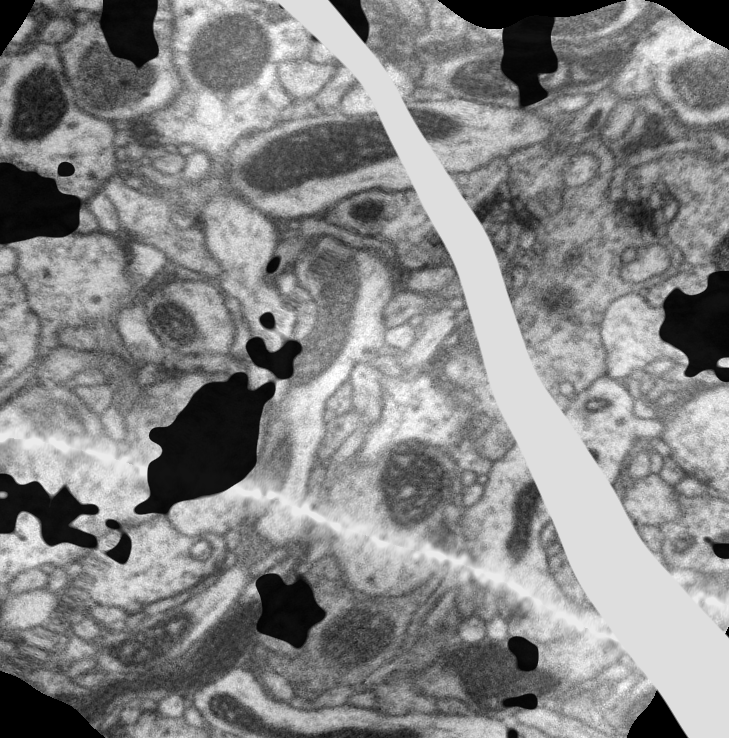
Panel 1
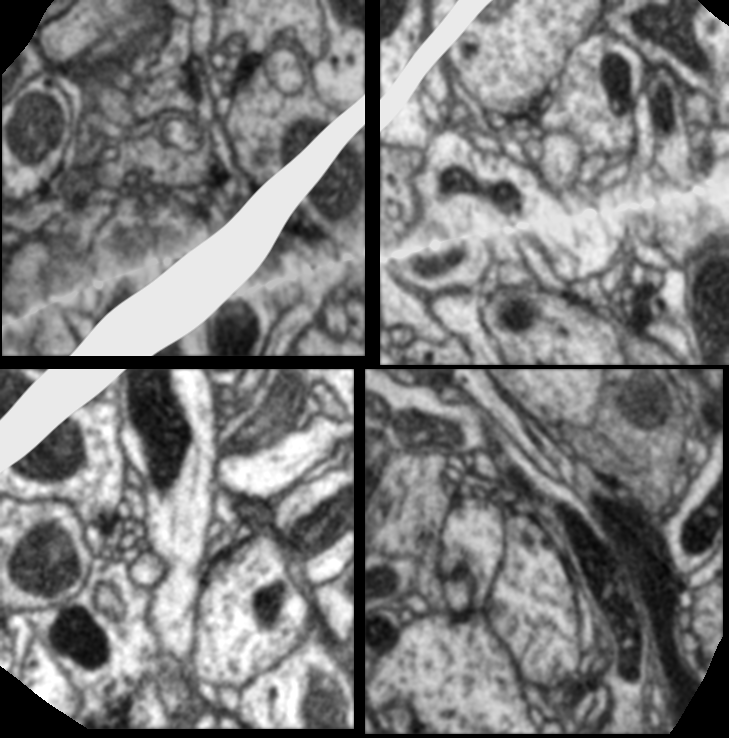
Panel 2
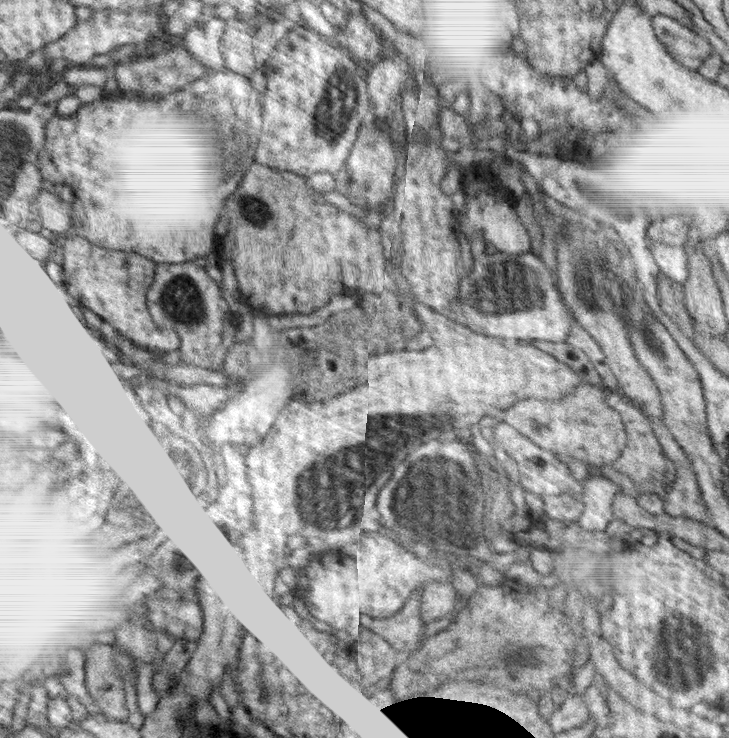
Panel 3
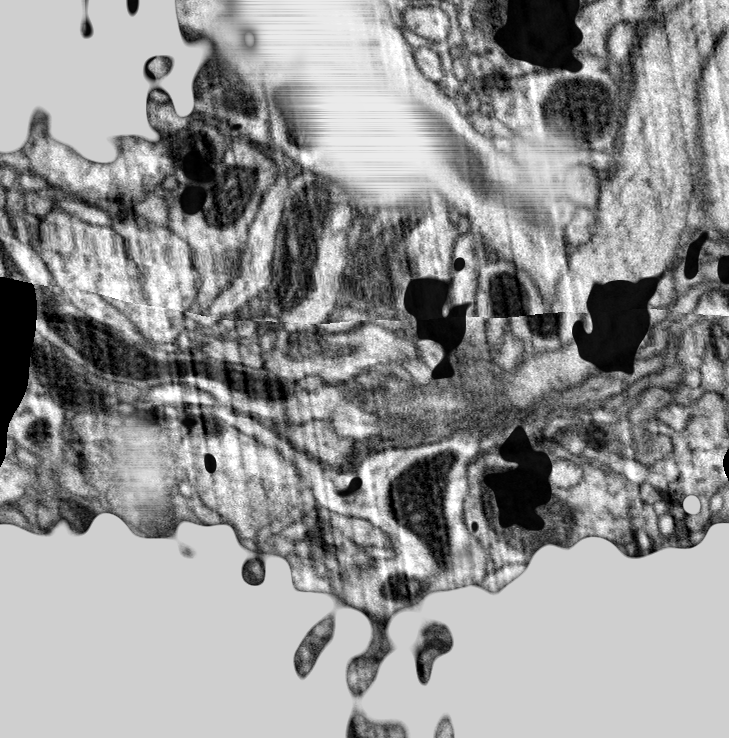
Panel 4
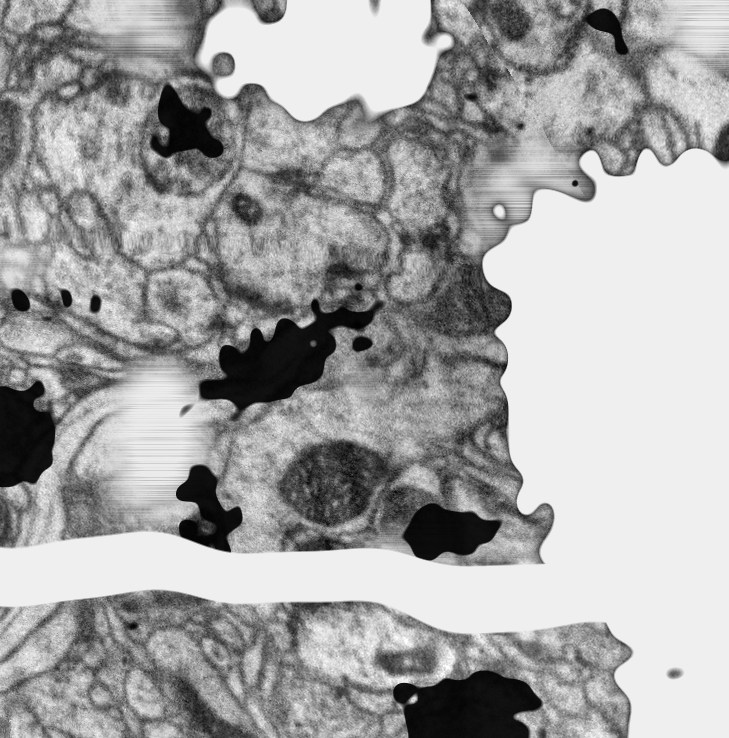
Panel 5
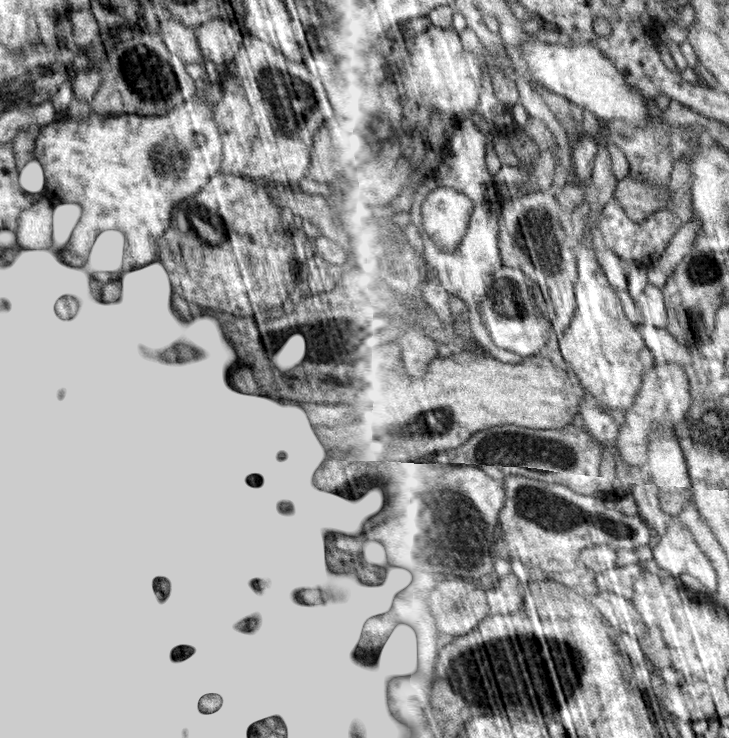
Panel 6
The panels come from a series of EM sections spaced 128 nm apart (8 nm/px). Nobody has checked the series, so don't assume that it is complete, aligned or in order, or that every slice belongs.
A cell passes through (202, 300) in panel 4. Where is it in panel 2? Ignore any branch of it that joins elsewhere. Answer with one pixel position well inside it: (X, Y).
(376, 579)

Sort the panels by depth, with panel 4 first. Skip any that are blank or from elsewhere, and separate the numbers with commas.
4, 2, 1, 5, 3, 6

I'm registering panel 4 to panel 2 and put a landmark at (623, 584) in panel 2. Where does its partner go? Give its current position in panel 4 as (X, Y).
(69, 344)

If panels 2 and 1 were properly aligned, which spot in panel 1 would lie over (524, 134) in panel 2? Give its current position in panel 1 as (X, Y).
(647, 462)

